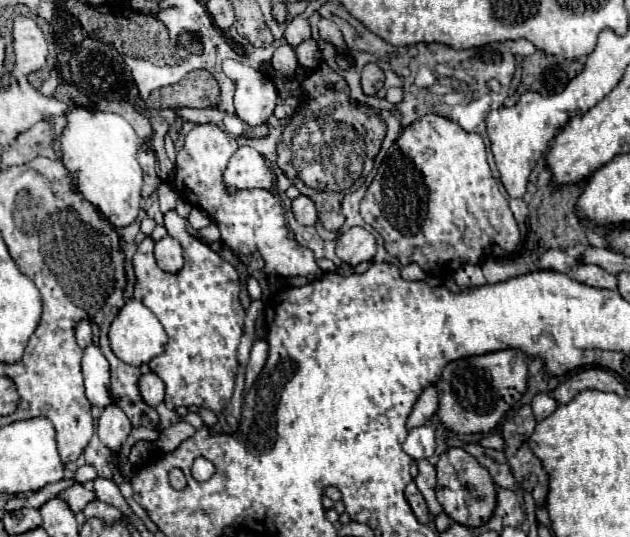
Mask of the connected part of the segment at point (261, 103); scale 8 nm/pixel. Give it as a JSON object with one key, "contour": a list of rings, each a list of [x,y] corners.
{"contour":[[[224,61],[224,73],[236,83],[234,107],[236,115],[250,126],[267,123],[269,116],[276,107],[276,87],[256,69],[236,63]]]}

